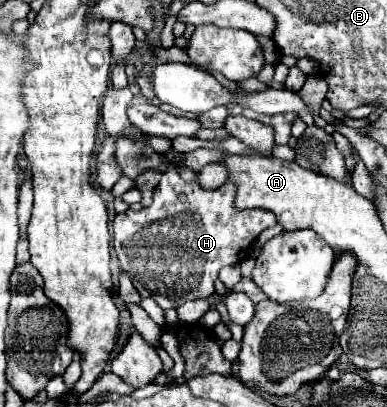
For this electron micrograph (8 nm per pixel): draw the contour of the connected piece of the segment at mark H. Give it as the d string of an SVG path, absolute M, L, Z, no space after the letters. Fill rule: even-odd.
M171 163L171 167L163 173L159 185L157 185L155 191L153 191L153 203L151 203L149 207L143 207L141 211L131 211L131 209L129 209L129 211L125 211L125 213L115 215L115 219L113 219L113 247L115 247L115 251L117 251L121 269L127 271L127 273L133 277L131 281L133 281L135 289L141 293L141 297L151 297L161 309L177 309L177 307L183 305L185 301L195 301L195 299L207 299L207 297L211 297L211 295L215 293L213 283L215 283L215 279L217 279L219 269L221 269L223 265L239 263L241 257L243 257L243 253L245 253L245 251L249 249L249 245L259 237L259 233L265 231L267 227L273 227L273 225L277 223L277 219L275 219L275 215L273 215L271 211L265 211L265 209L237 209L237 207L233 205L233 191L237 191L237 187L235 187L233 181L227 181L227 183L223 183L223 185L217 187L217 189L203 189L203 187L199 185L199 175L197 175L193 181L185 181L185 179L179 175L177 167Z

